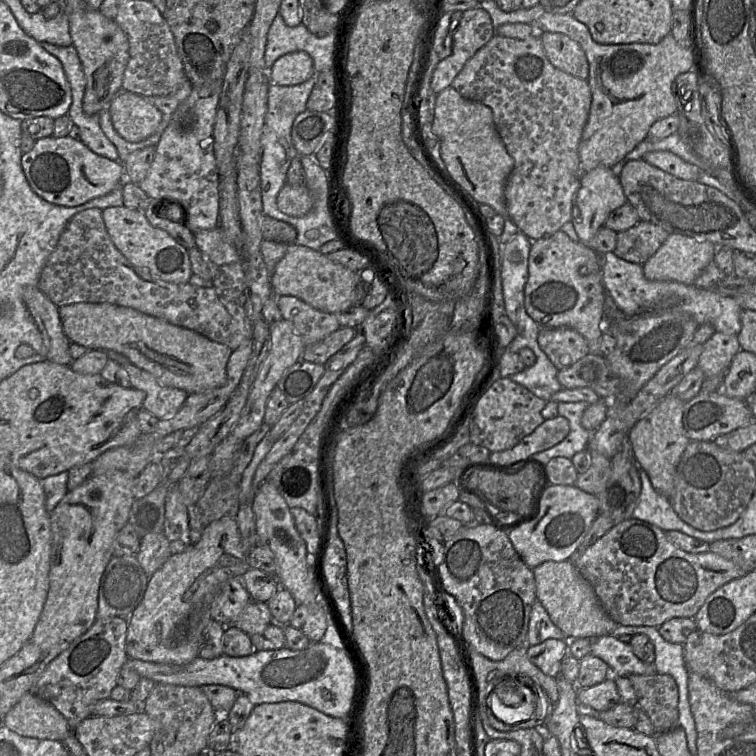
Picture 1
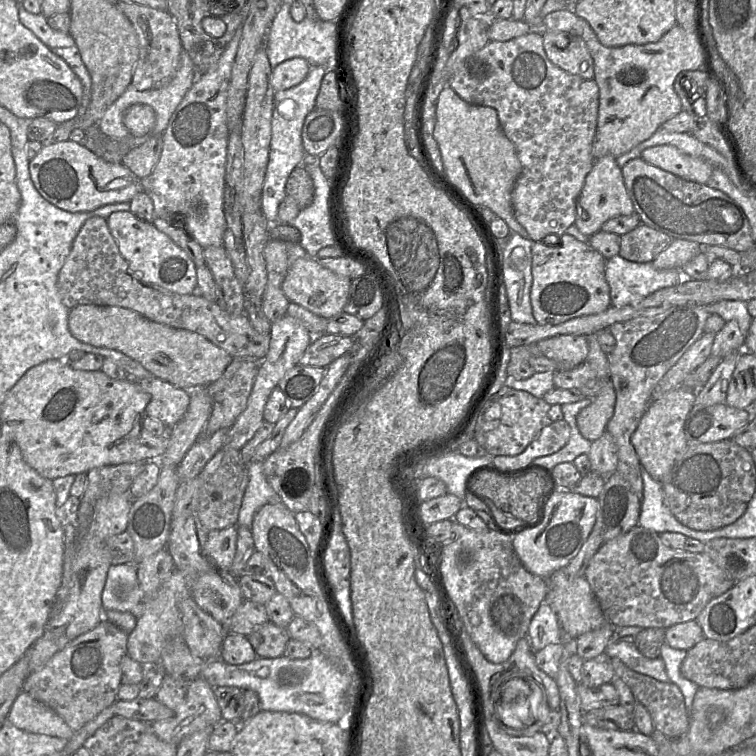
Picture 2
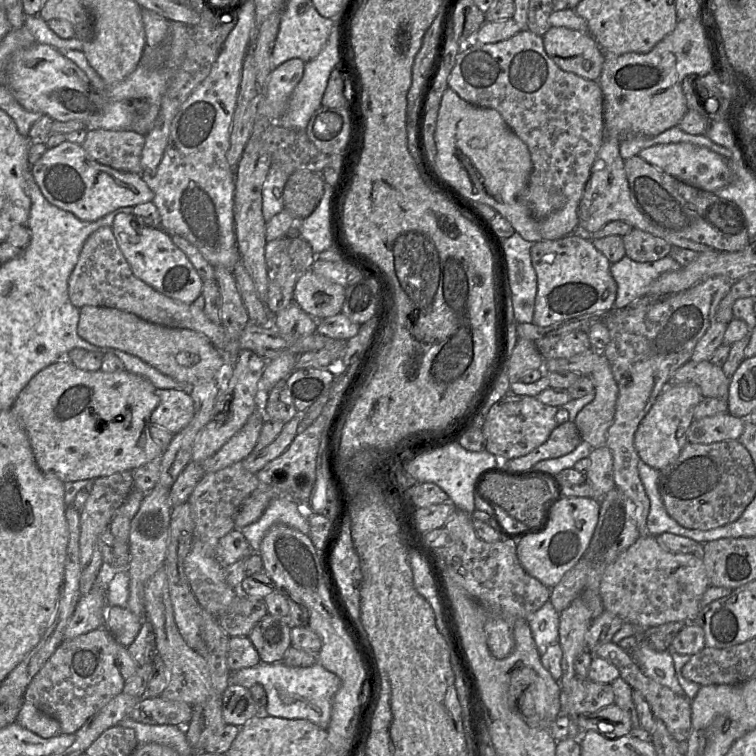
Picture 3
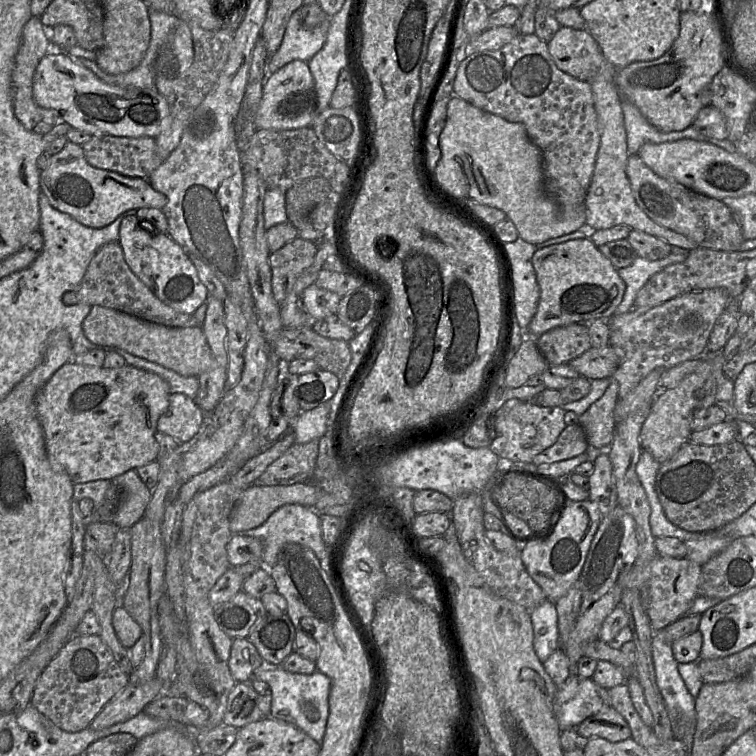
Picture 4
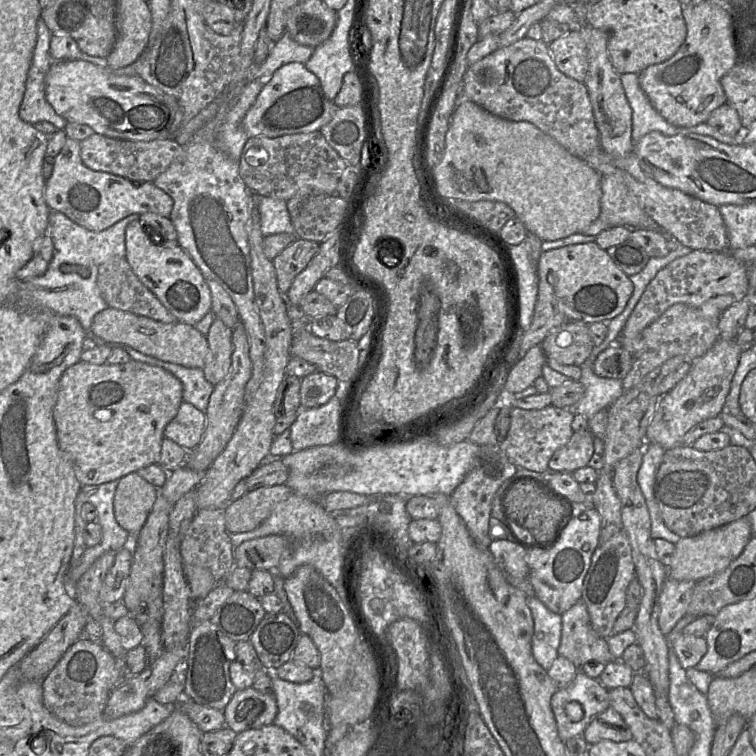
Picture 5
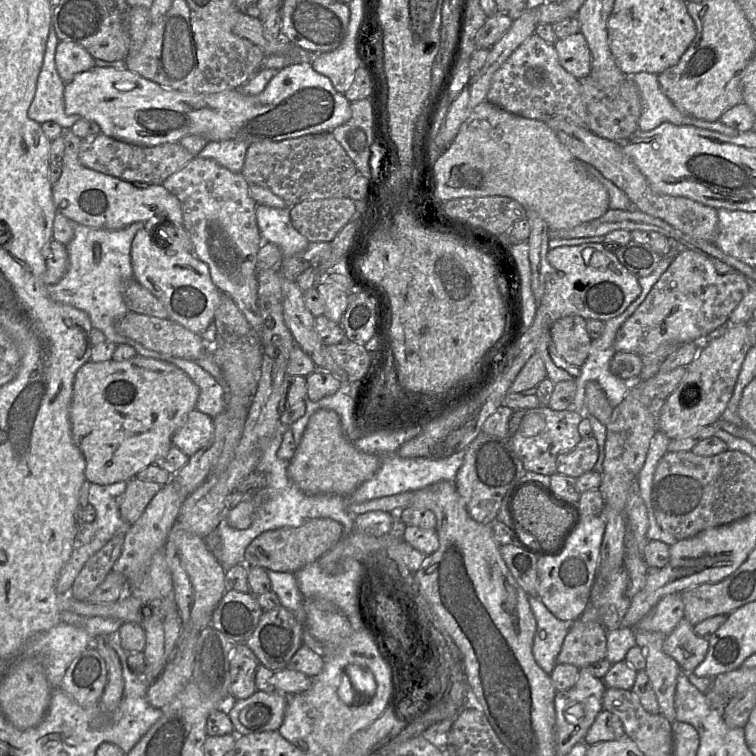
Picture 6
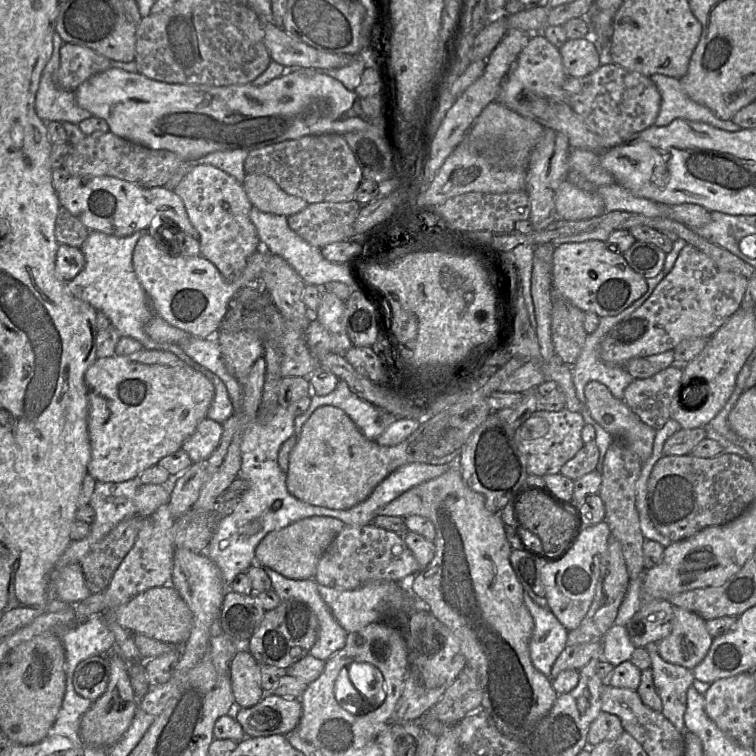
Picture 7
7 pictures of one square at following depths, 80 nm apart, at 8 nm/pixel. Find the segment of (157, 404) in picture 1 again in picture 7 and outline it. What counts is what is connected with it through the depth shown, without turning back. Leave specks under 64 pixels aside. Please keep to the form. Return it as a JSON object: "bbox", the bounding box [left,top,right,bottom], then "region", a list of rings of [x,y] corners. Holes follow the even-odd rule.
{"bbox":[182,417,222,463],"region":[[[207,417],[183,443],[182,450],[189,455],[193,463],[207,461],[217,449],[222,432],[222,424]]]}

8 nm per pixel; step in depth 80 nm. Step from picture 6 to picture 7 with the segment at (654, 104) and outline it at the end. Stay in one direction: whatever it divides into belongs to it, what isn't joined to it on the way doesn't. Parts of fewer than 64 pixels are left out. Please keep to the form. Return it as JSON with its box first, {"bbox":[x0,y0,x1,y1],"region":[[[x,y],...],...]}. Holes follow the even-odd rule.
{"bbox":[649,74,742,132],"region":[[[662,74],[649,77],[661,96],[661,104],[654,126],[667,126],[676,119],[709,124],[715,128],[738,132],[742,128],[731,120],[716,117],[707,107],[690,99],[681,87],[680,79]]]}

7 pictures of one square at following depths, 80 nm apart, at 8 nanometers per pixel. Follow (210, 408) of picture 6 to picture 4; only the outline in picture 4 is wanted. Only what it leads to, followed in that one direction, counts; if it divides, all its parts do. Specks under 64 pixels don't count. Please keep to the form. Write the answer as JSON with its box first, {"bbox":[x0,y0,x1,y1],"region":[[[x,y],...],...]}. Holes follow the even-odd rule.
{"bbox":[99,346,199,400],"region":[[[115,346],[99,347],[99,349],[104,350],[106,353],[108,352],[118,353],[125,359],[127,365],[148,372],[152,372],[160,376],[163,380],[165,380],[168,383],[171,393],[182,393],[191,398],[192,400],[195,400],[199,389],[198,377],[182,376],[173,370],[170,370],[157,363],[130,354],[127,351],[122,350]]]}

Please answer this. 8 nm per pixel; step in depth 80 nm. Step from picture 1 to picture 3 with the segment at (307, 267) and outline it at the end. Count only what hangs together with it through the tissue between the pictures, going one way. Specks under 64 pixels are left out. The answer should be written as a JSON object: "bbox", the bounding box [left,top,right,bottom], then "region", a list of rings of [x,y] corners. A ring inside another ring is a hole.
{"bbox":[293,271,346,320],"region":[[[306,271],[296,282],[293,302],[316,320],[341,313],[346,287]]]}

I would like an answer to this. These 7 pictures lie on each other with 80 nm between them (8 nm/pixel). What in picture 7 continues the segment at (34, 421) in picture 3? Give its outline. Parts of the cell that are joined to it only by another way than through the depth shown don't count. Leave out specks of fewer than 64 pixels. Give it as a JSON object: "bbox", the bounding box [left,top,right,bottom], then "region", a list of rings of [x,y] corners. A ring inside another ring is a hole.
{"bbox":[85,349,213,483],"region":[[[142,349],[128,356],[97,359],[85,373],[88,390],[88,433],[91,459],[88,475],[98,482],[120,483],[133,479],[174,452],[195,432],[198,424],[207,418],[213,401],[213,383],[175,354],[161,350]]]}

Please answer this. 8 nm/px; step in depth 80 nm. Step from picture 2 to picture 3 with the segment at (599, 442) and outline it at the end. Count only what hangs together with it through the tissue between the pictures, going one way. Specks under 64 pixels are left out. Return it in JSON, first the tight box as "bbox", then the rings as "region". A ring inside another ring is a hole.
{"bbox":[586,446,615,501],"region":[[[602,446],[592,449],[589,457],[590,465],[587,469],[586,478],[594,492],[594,498],[601,501],[602,498],[615,487],[613,474],[613,458],[608,447]]]}

